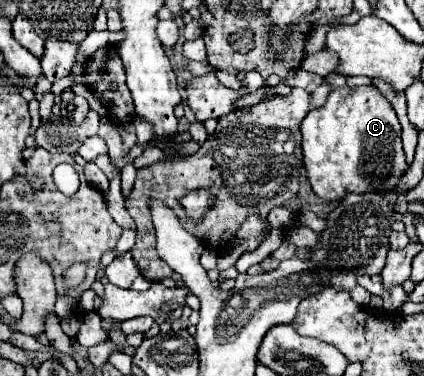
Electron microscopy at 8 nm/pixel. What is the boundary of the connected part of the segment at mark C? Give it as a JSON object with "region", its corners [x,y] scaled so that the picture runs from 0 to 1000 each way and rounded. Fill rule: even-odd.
{"region":[[[882,229],[792,234],[759,287],[726,298],[712,319],[712,410],[736,511],[778,537],[825,511],[910,516],[962,452],[934,298]]]}

